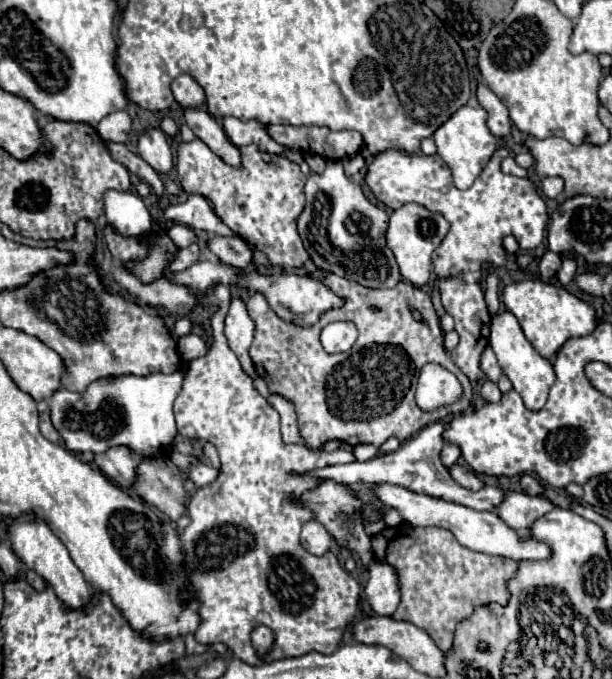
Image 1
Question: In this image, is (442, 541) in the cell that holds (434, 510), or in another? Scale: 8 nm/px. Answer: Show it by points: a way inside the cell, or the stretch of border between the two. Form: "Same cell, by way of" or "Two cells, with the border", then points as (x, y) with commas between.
Two cells, with the border (403, 525), (412, 526), (413, 528), (447, 529), (454, 534), (458, 543), (465, 548), (495, 556)

